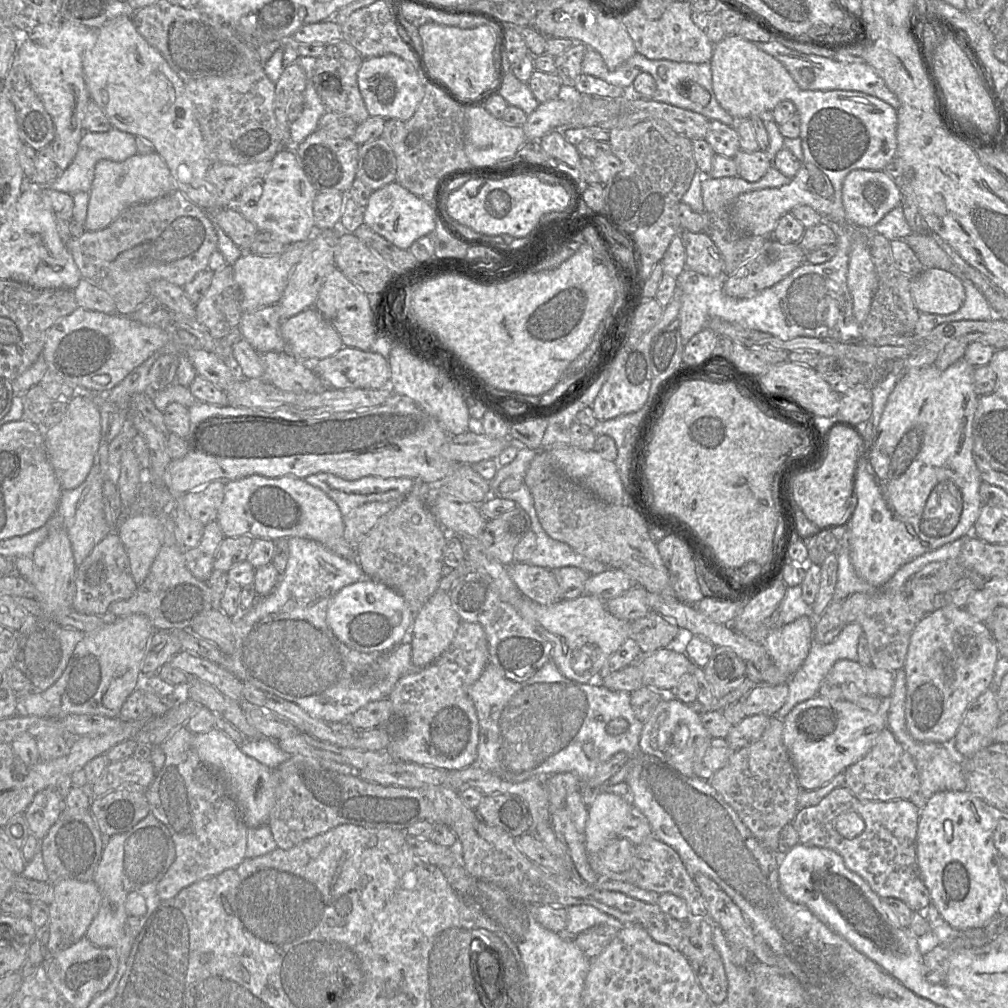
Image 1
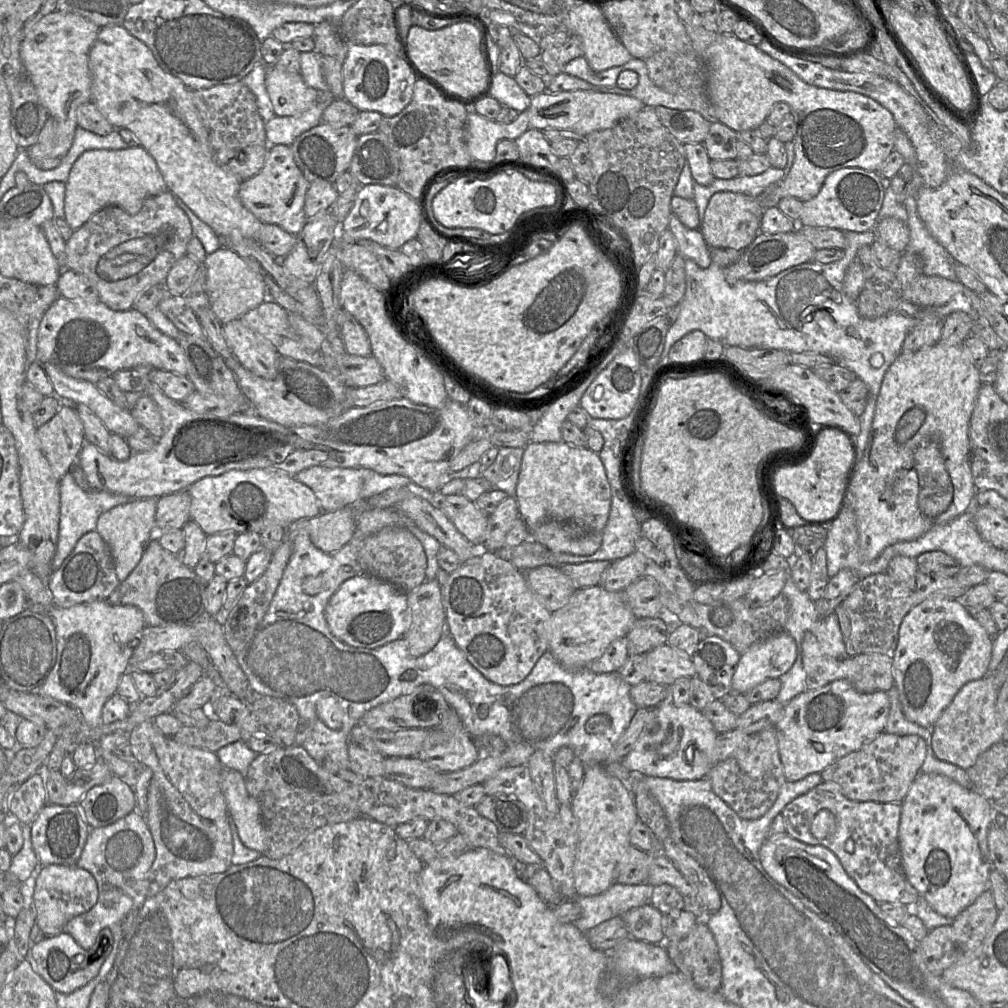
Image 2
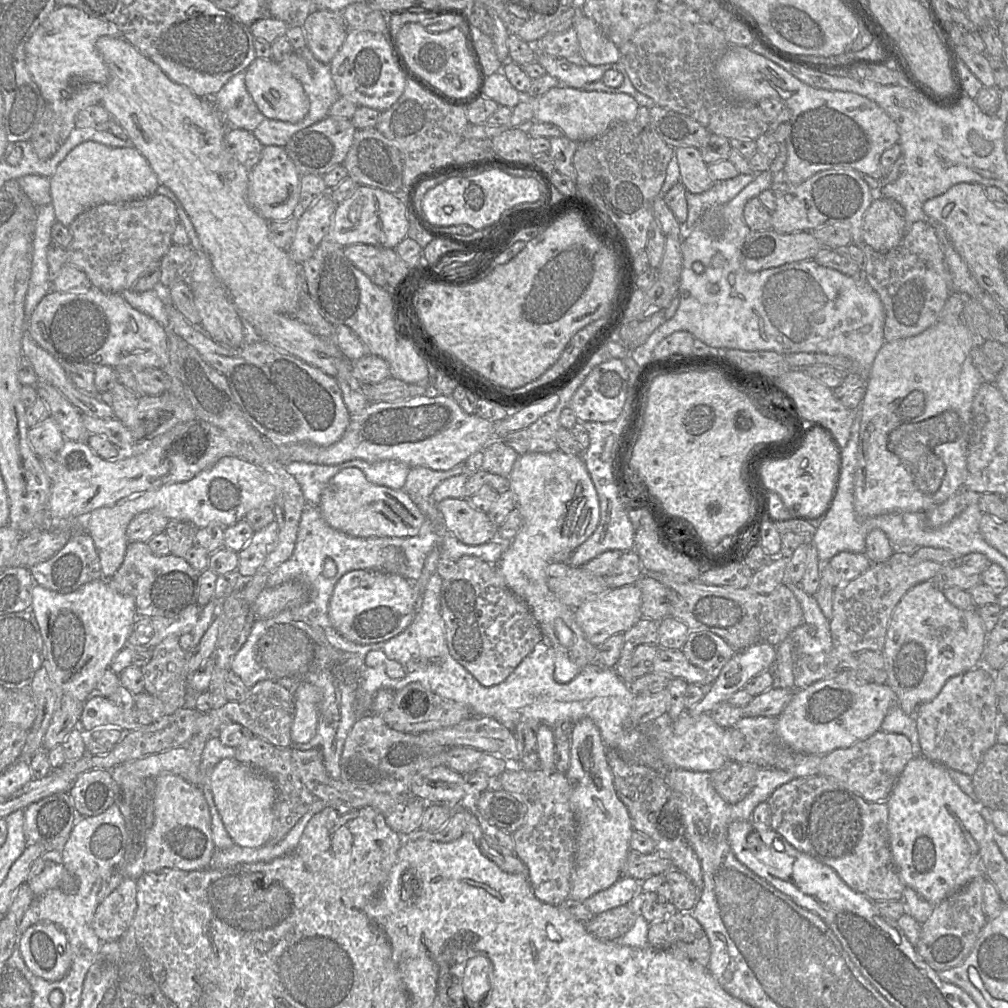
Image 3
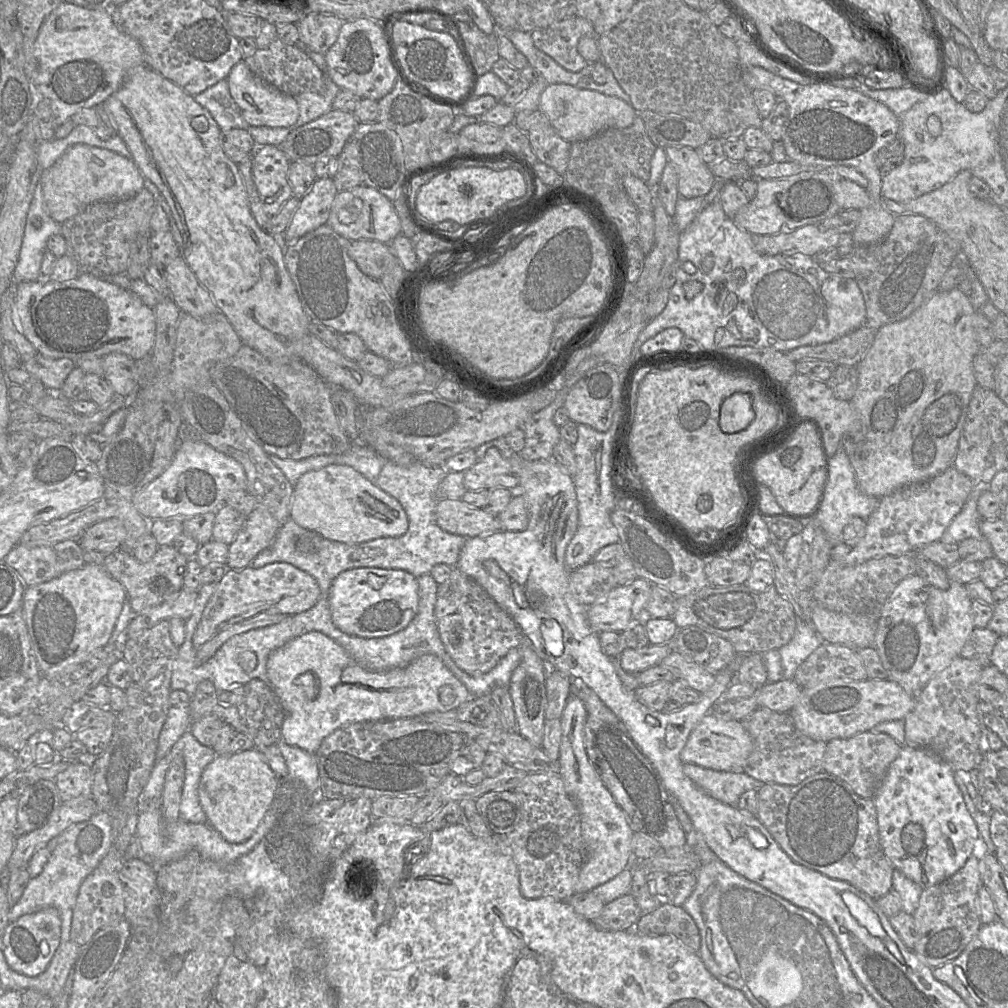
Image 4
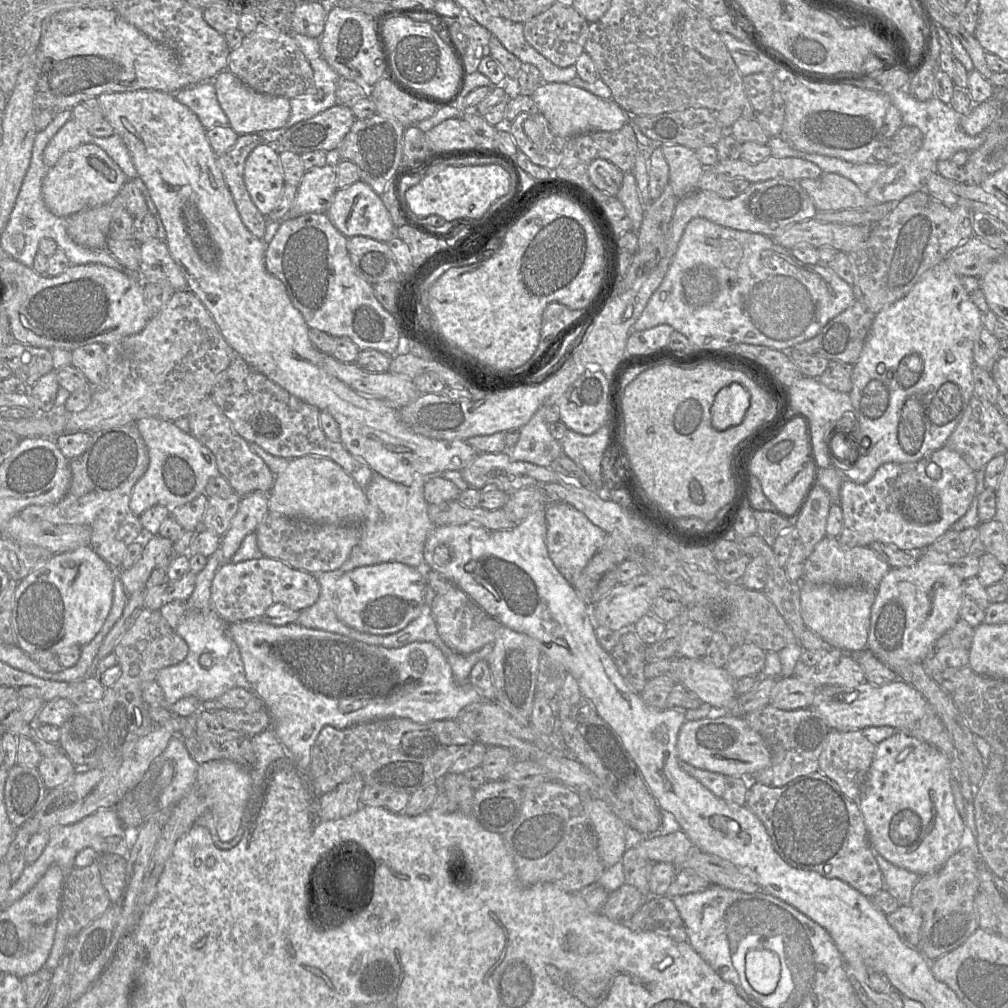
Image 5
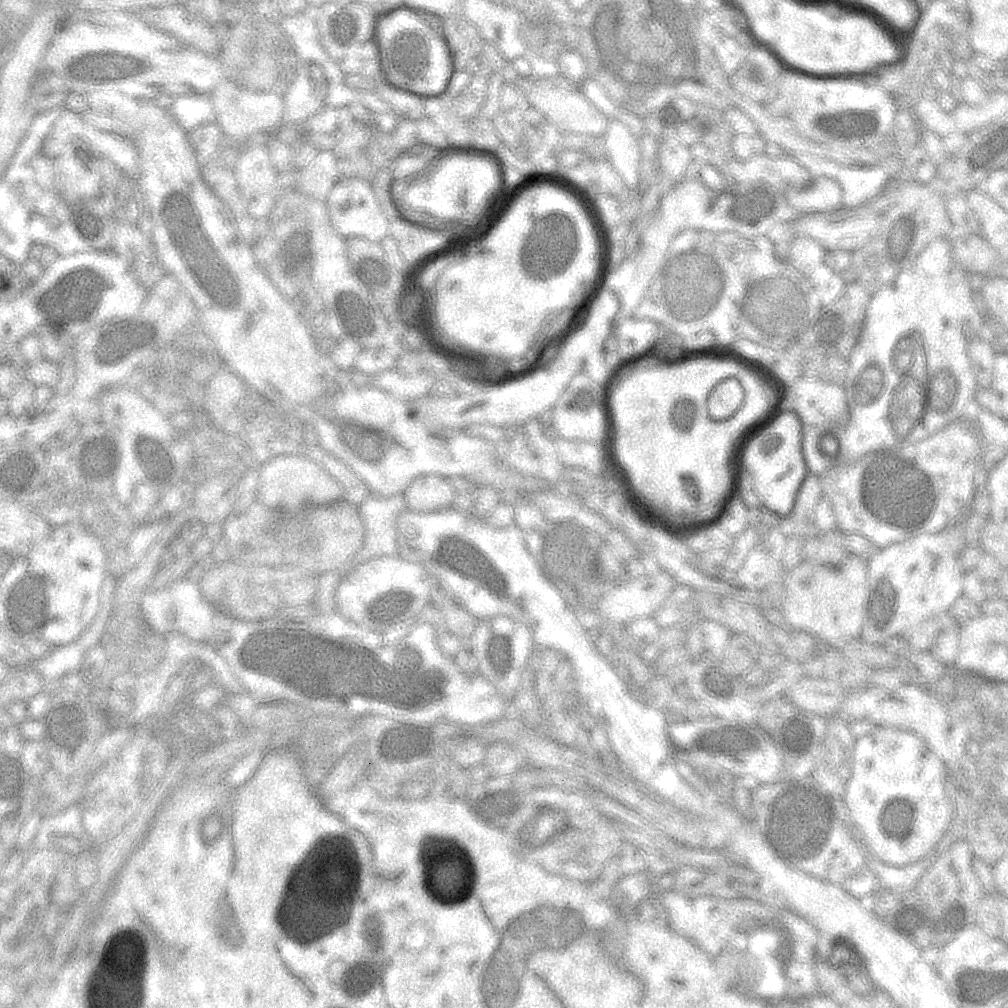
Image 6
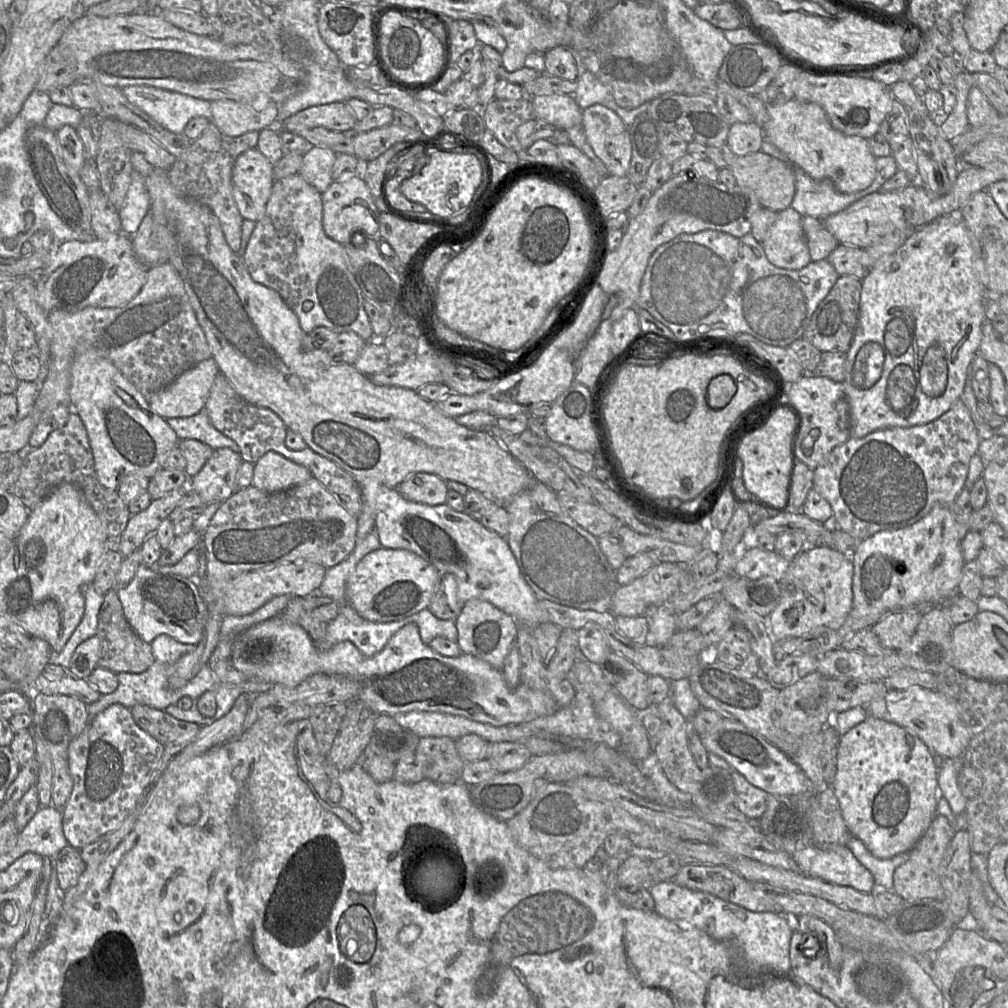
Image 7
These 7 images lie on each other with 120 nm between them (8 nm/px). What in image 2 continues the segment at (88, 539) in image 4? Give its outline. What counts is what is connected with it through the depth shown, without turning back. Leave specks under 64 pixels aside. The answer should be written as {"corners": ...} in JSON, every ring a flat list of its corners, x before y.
{"corners":[[185,492,167,494,156,501,156,535,171,529,182,529,190,521,191,496]]}

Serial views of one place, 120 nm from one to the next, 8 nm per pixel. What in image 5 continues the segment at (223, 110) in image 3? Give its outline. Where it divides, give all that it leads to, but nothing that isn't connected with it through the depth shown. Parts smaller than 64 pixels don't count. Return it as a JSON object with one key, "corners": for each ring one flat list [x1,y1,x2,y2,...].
{"corners":[[212,81,187,86,173,95,178,102,187,106,196,114,206,130,229,125,228,117,217,100]]}

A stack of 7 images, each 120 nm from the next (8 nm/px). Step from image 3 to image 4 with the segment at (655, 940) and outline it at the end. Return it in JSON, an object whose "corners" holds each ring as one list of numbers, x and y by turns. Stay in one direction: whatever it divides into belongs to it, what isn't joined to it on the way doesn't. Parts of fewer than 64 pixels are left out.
{"corners":[[663,901,660,907,643,914,636,930,644,936,674,936,693,953,701,948,701,936,693,918,681,907]]}

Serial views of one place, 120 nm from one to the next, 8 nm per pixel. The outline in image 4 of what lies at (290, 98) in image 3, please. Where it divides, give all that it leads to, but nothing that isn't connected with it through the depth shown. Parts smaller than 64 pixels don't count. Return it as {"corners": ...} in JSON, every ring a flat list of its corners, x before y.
{"corners":[[244,60,232,67,226,80,229,92,249,127,290,127,296,123,299,117,299,107,296,98,281,92,256,77]]}

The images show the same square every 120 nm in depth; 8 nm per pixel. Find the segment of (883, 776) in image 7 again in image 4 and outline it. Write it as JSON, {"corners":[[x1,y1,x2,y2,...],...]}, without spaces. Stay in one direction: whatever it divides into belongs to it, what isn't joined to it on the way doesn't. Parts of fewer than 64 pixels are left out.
{"corners":[[902,745,873,797,880,845,894,866,908,878,926,888,955,874,972,855,979,837,977,825,968,811,963,795,954,779,952,768,929,750]]}

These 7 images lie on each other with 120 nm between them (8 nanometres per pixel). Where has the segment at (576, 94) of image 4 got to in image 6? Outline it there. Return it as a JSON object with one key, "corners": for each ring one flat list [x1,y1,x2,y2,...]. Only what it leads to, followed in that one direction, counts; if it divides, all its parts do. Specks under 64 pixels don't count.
{"corners":[[541,89,526,94,532,107,543,113,563,133,603,135,609,118,580,89]]}

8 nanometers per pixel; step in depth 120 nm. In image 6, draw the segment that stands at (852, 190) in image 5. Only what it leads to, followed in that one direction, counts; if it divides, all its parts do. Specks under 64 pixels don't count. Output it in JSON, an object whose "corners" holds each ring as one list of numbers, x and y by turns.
{"corners":[[822,176,804,188,788,188,785,198,801,215,822,213,841,205,842,189,836,180]]}

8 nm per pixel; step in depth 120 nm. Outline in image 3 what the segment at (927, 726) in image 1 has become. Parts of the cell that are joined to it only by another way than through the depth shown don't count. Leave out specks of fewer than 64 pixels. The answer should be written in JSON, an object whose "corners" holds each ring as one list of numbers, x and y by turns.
{"corners":[[925,581,907,591,892,612,882,650,888,675,887,684,895,692,902,710,914,716,922,704,937,697,951,677,982,664,986,641,987,632,977,611,962,610,953,605,934,582]]}

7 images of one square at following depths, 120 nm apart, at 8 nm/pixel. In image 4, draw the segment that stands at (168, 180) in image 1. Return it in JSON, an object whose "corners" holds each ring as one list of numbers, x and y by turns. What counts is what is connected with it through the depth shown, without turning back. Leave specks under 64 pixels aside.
{"corners":[[79,143,66,150,52,167,43,170,41,185,49,215,63,224,90,204,135,196,144,188,144,180,132,159,108,149]]}

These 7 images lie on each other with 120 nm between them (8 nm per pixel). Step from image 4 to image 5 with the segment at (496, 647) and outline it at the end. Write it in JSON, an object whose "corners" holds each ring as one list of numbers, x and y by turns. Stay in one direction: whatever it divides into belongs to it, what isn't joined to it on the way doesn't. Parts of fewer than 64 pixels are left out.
{"corners":[[453,585,433,601,433,617,441,639,459,654,471,654,491,645,502,625,480,608,464,591]]}

